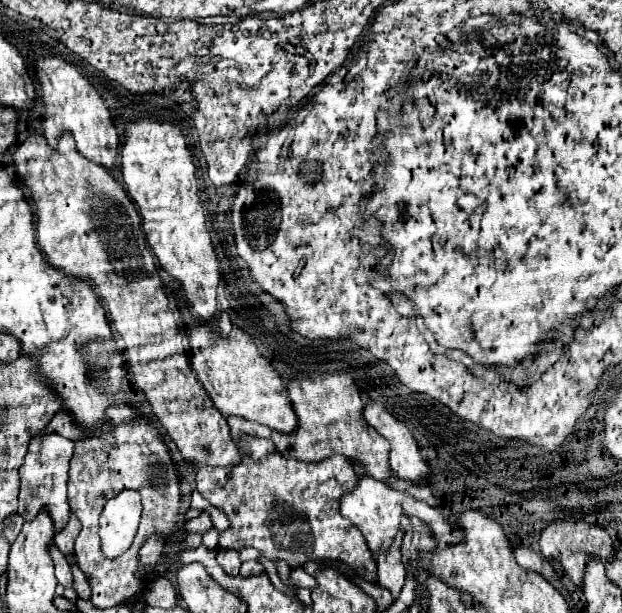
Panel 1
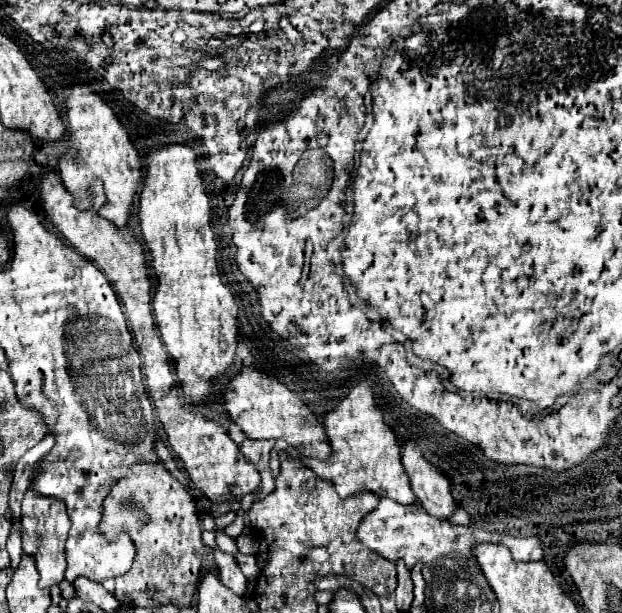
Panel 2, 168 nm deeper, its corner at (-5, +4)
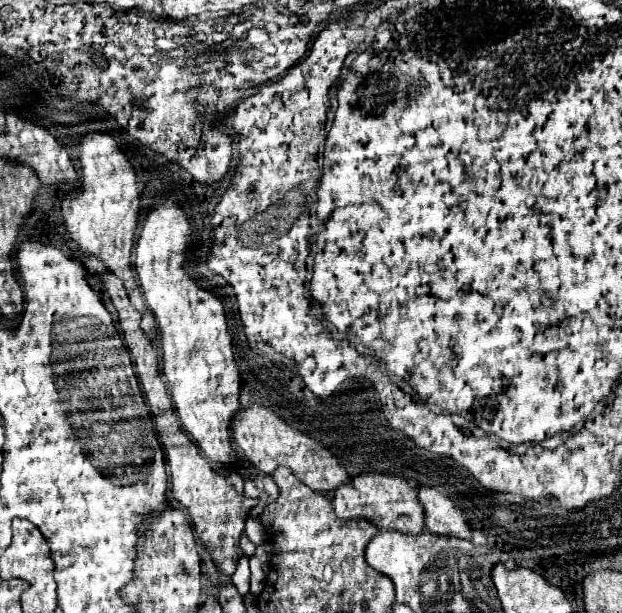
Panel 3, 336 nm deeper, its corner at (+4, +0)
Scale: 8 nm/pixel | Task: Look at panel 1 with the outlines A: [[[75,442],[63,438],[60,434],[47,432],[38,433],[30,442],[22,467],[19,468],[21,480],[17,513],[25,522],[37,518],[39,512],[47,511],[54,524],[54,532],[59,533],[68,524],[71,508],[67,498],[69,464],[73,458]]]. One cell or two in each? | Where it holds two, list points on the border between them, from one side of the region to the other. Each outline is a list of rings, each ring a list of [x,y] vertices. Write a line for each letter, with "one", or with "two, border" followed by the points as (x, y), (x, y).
A: one

